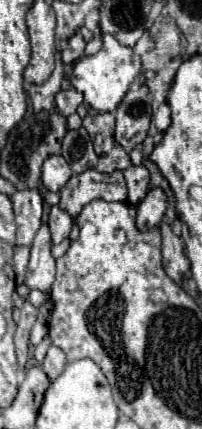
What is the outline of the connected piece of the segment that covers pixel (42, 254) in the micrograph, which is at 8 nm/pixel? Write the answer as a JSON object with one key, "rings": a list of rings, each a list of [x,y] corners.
{"rings":[[[42,224],[42,228],[38,230],[34,244],[32,244],[32,252],[30,252],[30,264],[28,264],[28,272],[26,272],[26,280],[24,284],[30,290],[42,290],[42,292],[50,292],[50,286],[54,284],[54,276],[56,276],[56,266],[54,266],[54,258],[50,254],[50,230],[48,224]]]}

